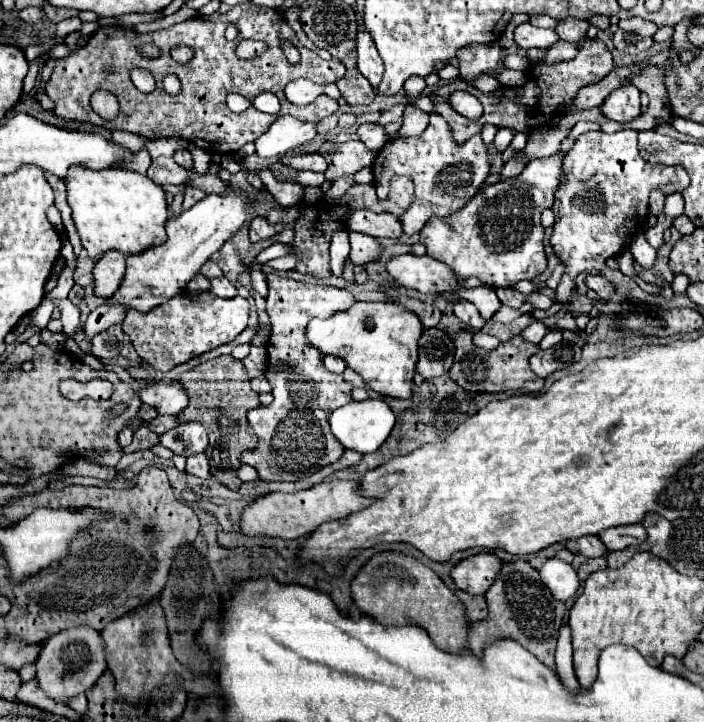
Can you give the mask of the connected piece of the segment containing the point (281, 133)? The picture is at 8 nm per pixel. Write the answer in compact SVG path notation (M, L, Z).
M280 116L254 144L256 144L256 154L260 158L274 158L274 156L284 154L284 152L288 152L292 148L298 148L298 146L302 146L302 144L306 144L306 142L310 142L314 138L316 138L316 124L302 122L302 120L294 118L294 116Z

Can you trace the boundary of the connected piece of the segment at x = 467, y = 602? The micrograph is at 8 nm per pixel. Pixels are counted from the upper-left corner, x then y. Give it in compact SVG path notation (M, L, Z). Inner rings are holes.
M456 590L456 596L458 596L458 600L464 604L464 608L466 608L466 618L468 618L470 622L486 618L486 600L484 600L484 596L470 596L470 594L462 592L462 590Z

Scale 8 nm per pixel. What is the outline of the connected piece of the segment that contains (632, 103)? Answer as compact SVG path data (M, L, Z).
M632 84L620 86L618 90L614 90L614 94L610 94L610 98L606 98L606 102L600 106L600 110L604 112L606 118L616 120L616 122L628 122L628 120L636 118L642 112L638 88Z

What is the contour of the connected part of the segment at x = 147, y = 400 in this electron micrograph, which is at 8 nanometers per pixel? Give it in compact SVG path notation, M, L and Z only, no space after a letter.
M160 382L156 386L146 386L138 390L138 396L144 404L156 408L158 414L178 414L186 408L188 402L180 382L172 382L172 384Z

